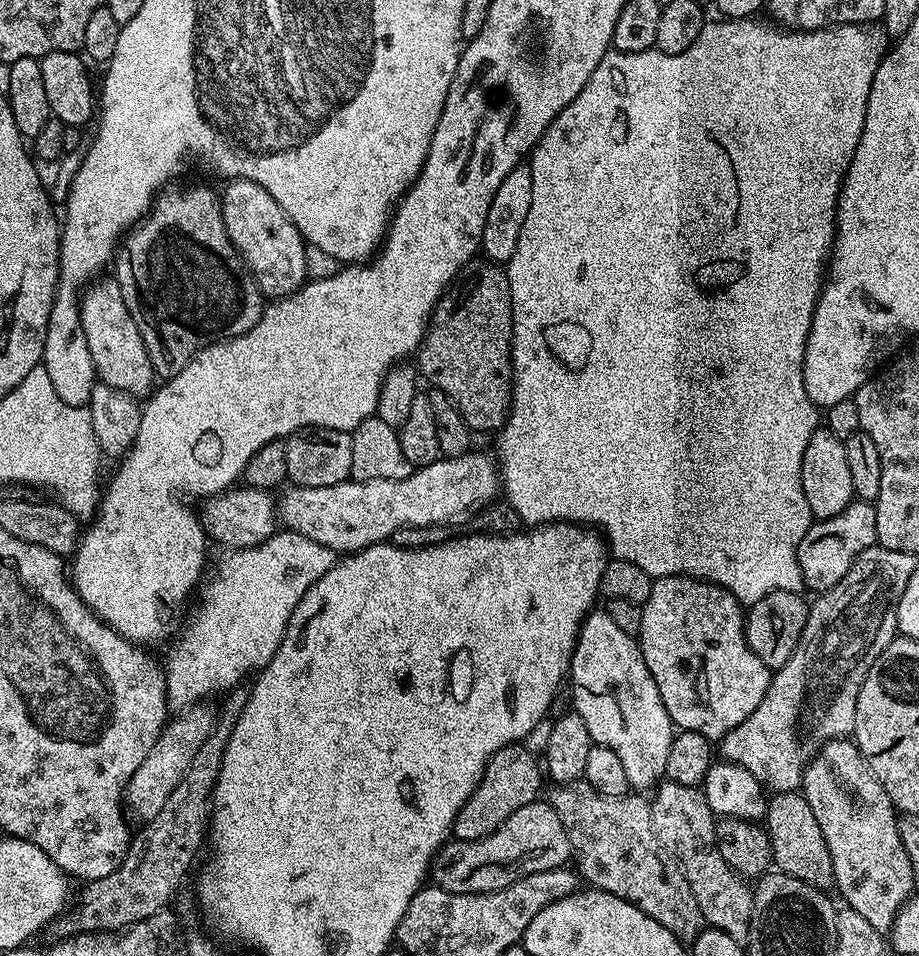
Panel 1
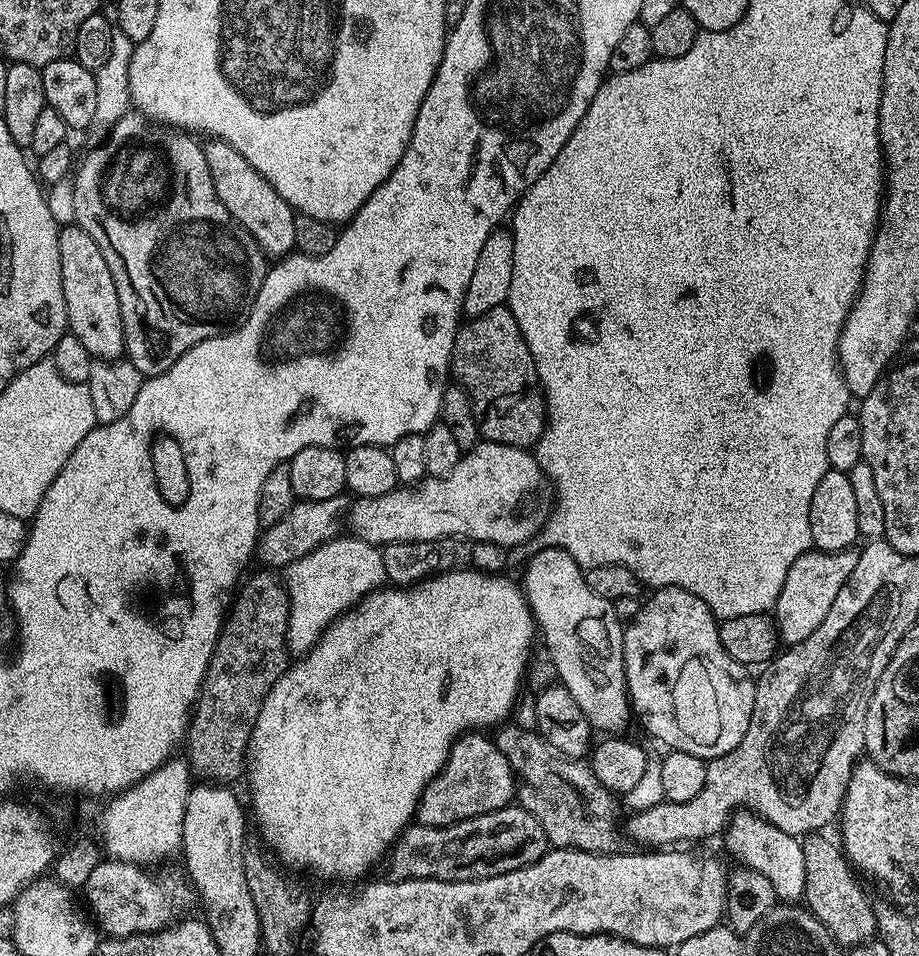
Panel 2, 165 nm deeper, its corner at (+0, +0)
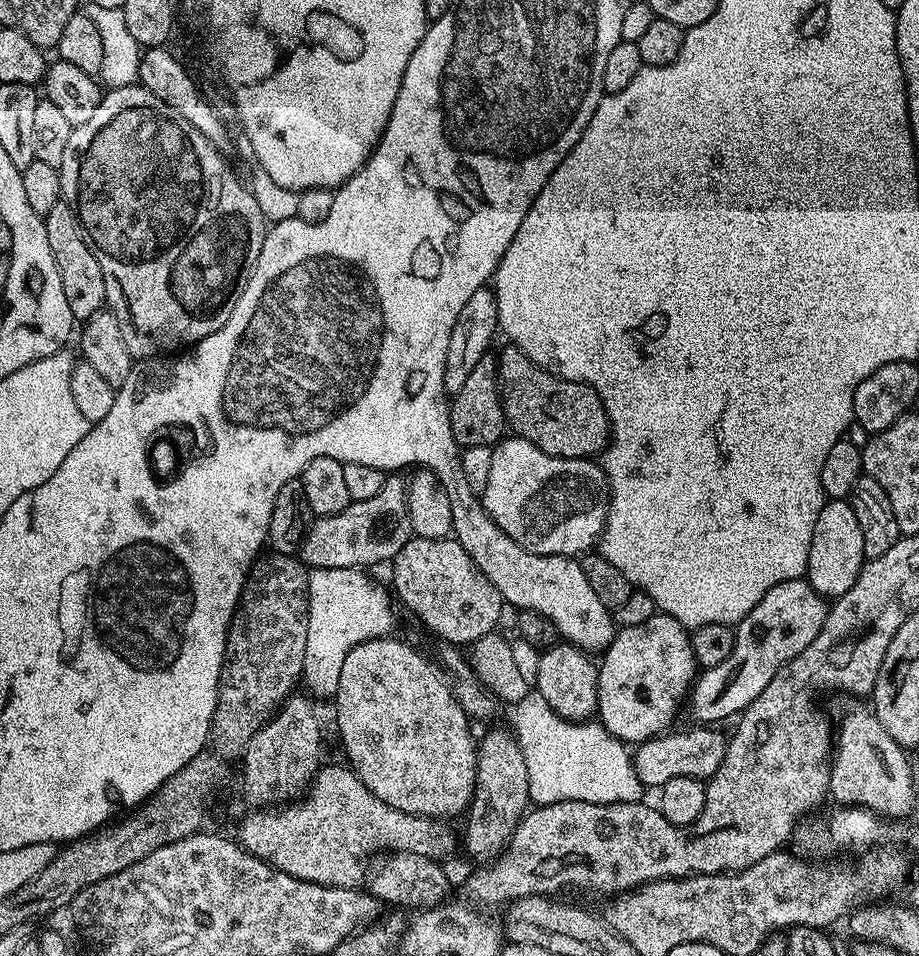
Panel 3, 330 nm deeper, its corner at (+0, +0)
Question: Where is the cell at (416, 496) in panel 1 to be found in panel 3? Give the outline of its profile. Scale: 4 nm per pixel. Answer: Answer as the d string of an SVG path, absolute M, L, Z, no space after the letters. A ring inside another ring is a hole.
M512 434L500 441L499 444L492 448L492 457L490 458L490 474L486 477L486 486L482 489L482 503L488 517L504 531L510 538L514 538L514 542L518 542L518 546L522 546L526 550L530 550L534 554L542 554L543 556L570 556L579 557L581 554L587 553L588 548L599 539L600 533L604 528L604 519L608 517L608 502L610 493L608 491L608 480L604 477L603 467L599 463L594 463L591 459L581 458L578 460L567 460L566 458L558 458L546 454L542 450L538 450L538 446L534 446L534 442L523 440L521 436Z

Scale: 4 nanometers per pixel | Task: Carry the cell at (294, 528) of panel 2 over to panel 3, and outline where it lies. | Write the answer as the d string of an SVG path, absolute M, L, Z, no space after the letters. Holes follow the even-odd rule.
M403 475L387 477L379 494L374 498L353 500L338 514L321 516L307 525L304 541L298 556L309 569L313 568L358 568L367 569L367 564L391 561L406 546L412 536L410 514L406 506L406 480Z

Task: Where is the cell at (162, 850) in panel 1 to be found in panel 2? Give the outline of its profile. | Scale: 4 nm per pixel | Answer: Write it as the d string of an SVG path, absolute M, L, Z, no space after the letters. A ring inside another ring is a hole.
M260 571L264 572L256 572L252 577L249 575L235 593L224 628L220 631L220 641L216 643L216 649L208 663L204 685L200 687L200 695L196 697L188 725L187 759L199 775L200 772L204 775L201 777L212 782L232 782L228 780L236 780L239 776L241 779L245 775L248 744L252 740L252 731L262 710L262 702L274 686L274 682L278 682L280 675L287 672L290 667L288 615L292 604L288 600L288 589L275 571Z

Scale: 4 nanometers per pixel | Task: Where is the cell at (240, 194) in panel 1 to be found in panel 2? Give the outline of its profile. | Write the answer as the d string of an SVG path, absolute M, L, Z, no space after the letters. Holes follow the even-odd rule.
M208 138L203 141L202 147L206 154L206 166L210 166L210 178L214 182L214 190L218 194L222 206L226 206L226 210L230 210L236 223L241 224L256 239L258 246L264 251L265 257L283 258L289 255L296 247L294 218L297 213L285 202L282 194L278 194L278 190L274 190L274 186L270 186L270 182L266 182L266 178L262 178L262 174L258 174L258 170L254 170L254 166L250 166L250 162L246 162L246 158L242 158L242 154L238 154L238 150L234 150L234 146L230 146L230 142Z

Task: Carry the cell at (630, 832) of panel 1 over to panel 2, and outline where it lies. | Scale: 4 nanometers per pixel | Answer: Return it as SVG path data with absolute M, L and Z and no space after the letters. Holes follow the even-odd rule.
M505 722L495 732L498 750L506 754L512 773L516 775L515 799L519 807L538 818L552 848L577 848L583 852L621 851L621 829L619 832L615 822L604 812L588 813L579 790L556 769L557 753L552 751L539 731L522 728L515 722Z

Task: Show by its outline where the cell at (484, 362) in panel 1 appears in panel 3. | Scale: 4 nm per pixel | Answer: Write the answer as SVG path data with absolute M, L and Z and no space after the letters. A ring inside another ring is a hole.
M507 347L501 350L494 368L507 427L551 456L567 460L593 457L596 447L598 450L610 434L600 395L587 383L564 380L540 368L521 348Z

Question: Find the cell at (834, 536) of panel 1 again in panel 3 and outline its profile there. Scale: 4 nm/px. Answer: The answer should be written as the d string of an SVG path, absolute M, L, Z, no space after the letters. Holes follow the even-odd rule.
M807 579L774 586L774 590L770 590L766 598L762 598L762 602L758 602L758 606L735 625L736 646L730 658L718 666L703 669L699 675L695 692L696 712L704 719L701 721L712 722L708 720L722 720L743 713L754 698L770 686L770 678L774 678L782 666L798 658L798 654L818 638L818 630L822 630L822 622L826 622L829 607L829 601Z

